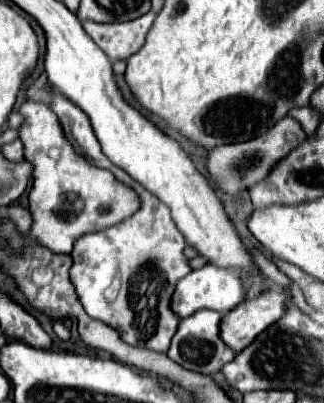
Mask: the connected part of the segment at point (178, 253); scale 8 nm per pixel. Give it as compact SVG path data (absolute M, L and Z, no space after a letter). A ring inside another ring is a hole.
M46 73L34 79L34 83L26 89L26 97L52 105L50 109L56 113L66 139L70 139L72 145L76 141L80 155L88 163L112 171L118 181L130 185L140 195L142 207L138 213L134 213L132 217L108 229L86 233L74 243L74 249L72 249L74 265L70 269L70 279L90 317L104 321L110 327L118 329L120 337L130 345L142 345L152 351L166 353L170 347L170 337L176 333L176 327L178 327L178 317L170 309L170 297L176 289L178 279L190 273L188 259L182 253L186 247L186 241L184 241L184 235L176 229L170 217L170 209L162 201L158 201L150 191L146 191L136 179L132 179L124 169L116 167L102 153L100 143L90 127L90 121L80 107L76 107L74 103L66 99L52 103L52 91L48 87ZM114 277L118 277L116 281L118 293L112 299Z

